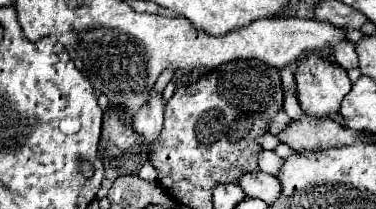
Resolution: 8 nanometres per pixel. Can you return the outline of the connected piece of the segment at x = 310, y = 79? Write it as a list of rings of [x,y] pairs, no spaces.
[[[308,54],[298,62],[296,86],[302,110],[316,118],[326,118],[340,110],[352,82],[338,64],[332,64],[318,54]]]

